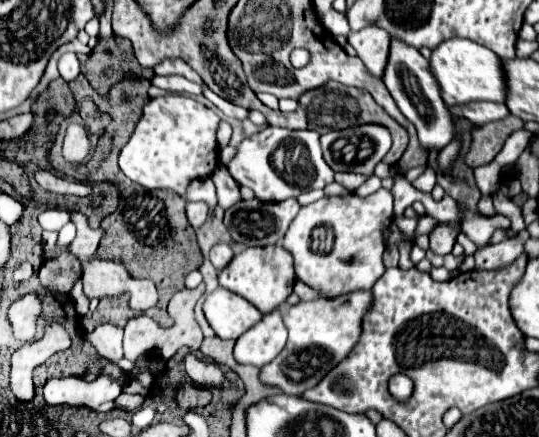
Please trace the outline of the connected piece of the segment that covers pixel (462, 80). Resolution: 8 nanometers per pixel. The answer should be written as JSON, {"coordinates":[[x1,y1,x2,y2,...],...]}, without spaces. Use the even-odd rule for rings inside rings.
{"coordinates":[[451,38,435,48,429,64,441,86,441,96,447,106,463,106,475,100,505,102,507,98,507,76,503,74,501,58,497,58,485,46,479,46,463,38]]}

